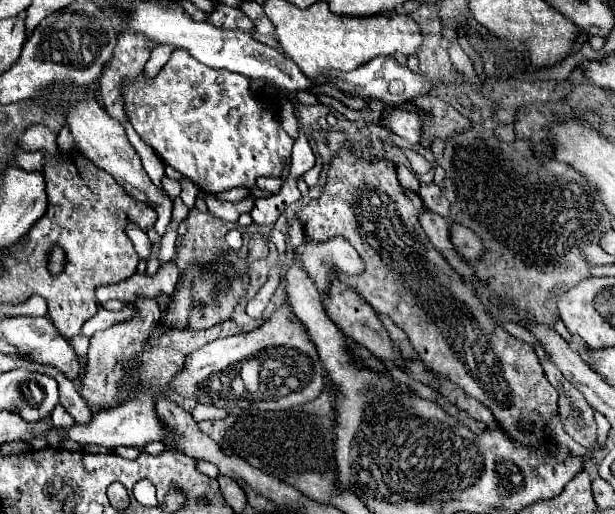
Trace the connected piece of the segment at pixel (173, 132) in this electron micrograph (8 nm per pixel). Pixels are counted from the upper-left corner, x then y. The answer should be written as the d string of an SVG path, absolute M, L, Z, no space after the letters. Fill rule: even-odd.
M175 50L155 78L145 78L139 74L125 86L125 110L141 140L149 144L163 158L163 162L179 170L199 190L209 194L219 194L237 186L251 190L255 188L255 180L259 176L279 178L283 160L289 158L295 142L281 128L277 118L278 105L267 99L253 98L249 92L249 80L245 76L207 68L183 50Z

